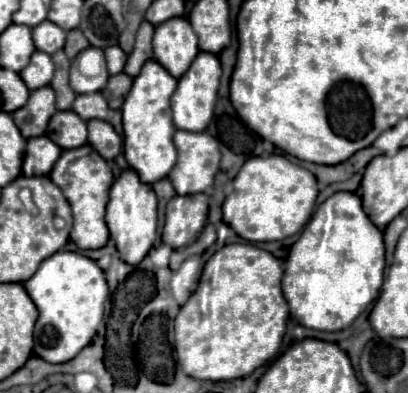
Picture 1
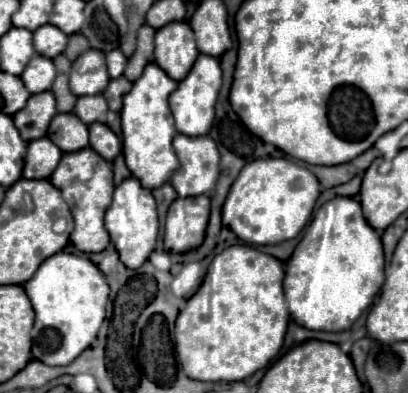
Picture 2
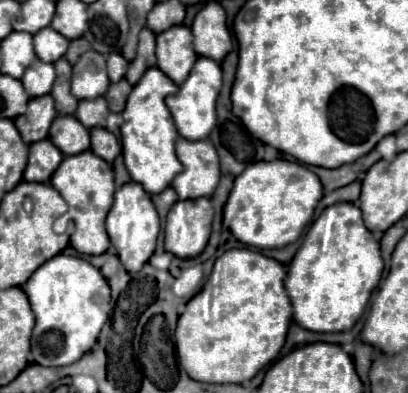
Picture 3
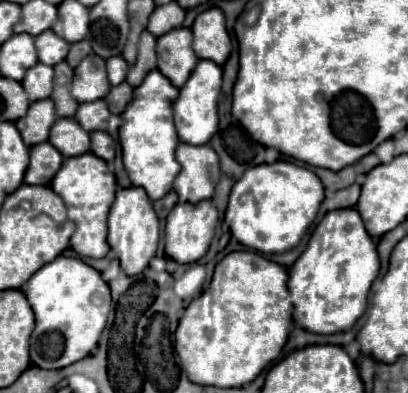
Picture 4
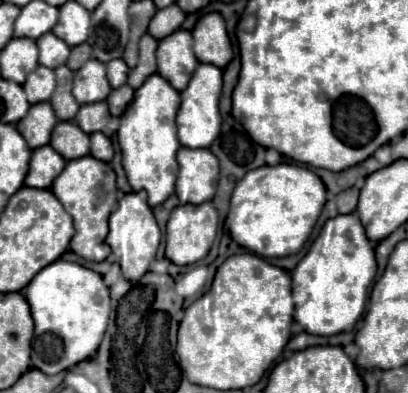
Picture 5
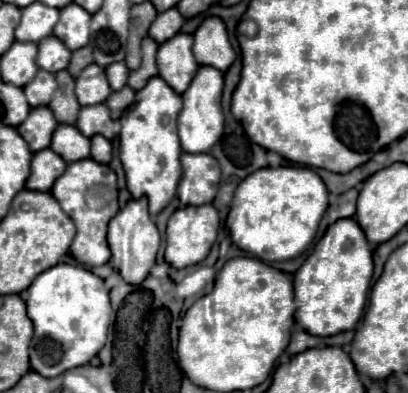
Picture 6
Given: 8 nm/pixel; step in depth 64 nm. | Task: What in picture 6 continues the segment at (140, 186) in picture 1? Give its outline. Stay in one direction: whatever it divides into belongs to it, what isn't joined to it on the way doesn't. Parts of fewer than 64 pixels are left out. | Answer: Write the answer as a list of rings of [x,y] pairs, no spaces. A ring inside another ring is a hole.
[[[146,198],[130,200],[126,208],[122,208],[108,226],[108,244],[110,244],[111,257],[109,264],[118,270],[118,274],[132,286],[140,286],[148,276],[150,268],[156,262],[156,252],[160,246],[160,232],[156,224],[150,220],[148,202]]]

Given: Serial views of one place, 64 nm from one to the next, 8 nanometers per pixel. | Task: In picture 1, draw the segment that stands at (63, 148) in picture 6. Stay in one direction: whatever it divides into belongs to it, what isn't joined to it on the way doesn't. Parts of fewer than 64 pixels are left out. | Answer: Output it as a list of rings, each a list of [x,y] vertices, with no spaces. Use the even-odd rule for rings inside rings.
[[[72,110],[56,112],[56,116],[52,116],[52,120],[48,124],[46,136],[54,144],[60,144],[60,148],[64,148],[64,150],[80,148],[86,144],[86,136],[88,136],[86,122],[80,120],[80,116],[76,116],[76,112],[72,112]]]

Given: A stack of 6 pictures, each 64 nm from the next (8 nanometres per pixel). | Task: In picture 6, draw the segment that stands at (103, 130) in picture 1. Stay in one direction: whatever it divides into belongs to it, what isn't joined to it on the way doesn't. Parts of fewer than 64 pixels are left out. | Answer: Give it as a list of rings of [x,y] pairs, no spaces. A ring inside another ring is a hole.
[[[94,136],[92,138],[92,160],[100,162],[100,164],[108,164],[112,158],[112,144],[104,138],[104,136]]]

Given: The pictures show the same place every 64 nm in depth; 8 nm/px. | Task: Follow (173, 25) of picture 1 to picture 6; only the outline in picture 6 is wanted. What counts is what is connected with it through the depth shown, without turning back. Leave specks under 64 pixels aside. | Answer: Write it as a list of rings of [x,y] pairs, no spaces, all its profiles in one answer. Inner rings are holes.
[[[176,34],[172,40],[160,44],[158,74],[176,92],[184,94],[192,76],[196,76],[198,64],[192,56],[192,36]]]

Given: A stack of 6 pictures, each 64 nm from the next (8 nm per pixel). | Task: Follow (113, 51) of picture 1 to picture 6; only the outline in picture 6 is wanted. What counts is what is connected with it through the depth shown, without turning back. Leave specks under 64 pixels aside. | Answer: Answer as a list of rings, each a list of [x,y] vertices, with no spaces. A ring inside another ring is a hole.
[[[120,62],[120,64],[110,64],[110,66],[106,68],[106,76],[108,76],[108,82],[110,82],[110,88],[112,88],[112,90],[124,88],[126,82],[128,82],[128,74],[130,74],[130,70],[126,68],[124,62]]]

